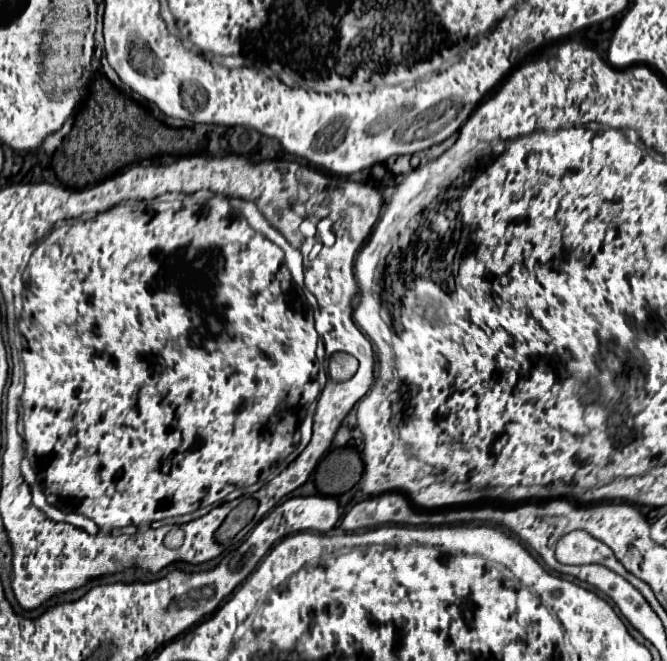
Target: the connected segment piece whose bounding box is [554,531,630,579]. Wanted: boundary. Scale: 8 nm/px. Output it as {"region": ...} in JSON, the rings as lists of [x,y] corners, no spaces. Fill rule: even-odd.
{"region":[[[572,531],[568,535],[564,535],[558,545],[556,545],[556,561],[564,563],[564,565],[586,565],[586,563],[602,563],[616,571],[620,577],[628,577],[630,573],[614,559],[612,551],[600,543],[598,539],[592,539],[588,533],[584,531]]]}

